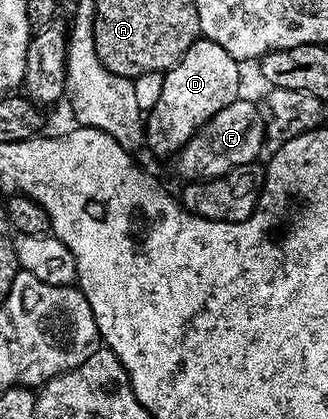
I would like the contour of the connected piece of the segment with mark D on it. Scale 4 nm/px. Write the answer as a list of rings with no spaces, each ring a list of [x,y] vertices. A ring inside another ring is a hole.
[[[200,36],[172,70],[164,74],[162,96],[158,104],[146,114],[146,146],[156,154],[176,156],[218,112],[228,105],[224,103],[224,54],[226,48]]]

